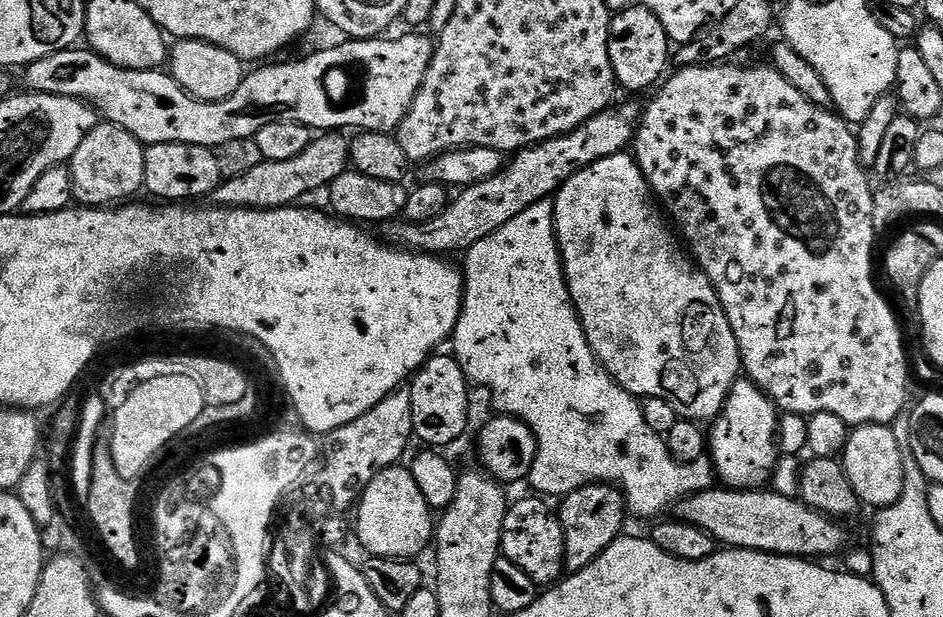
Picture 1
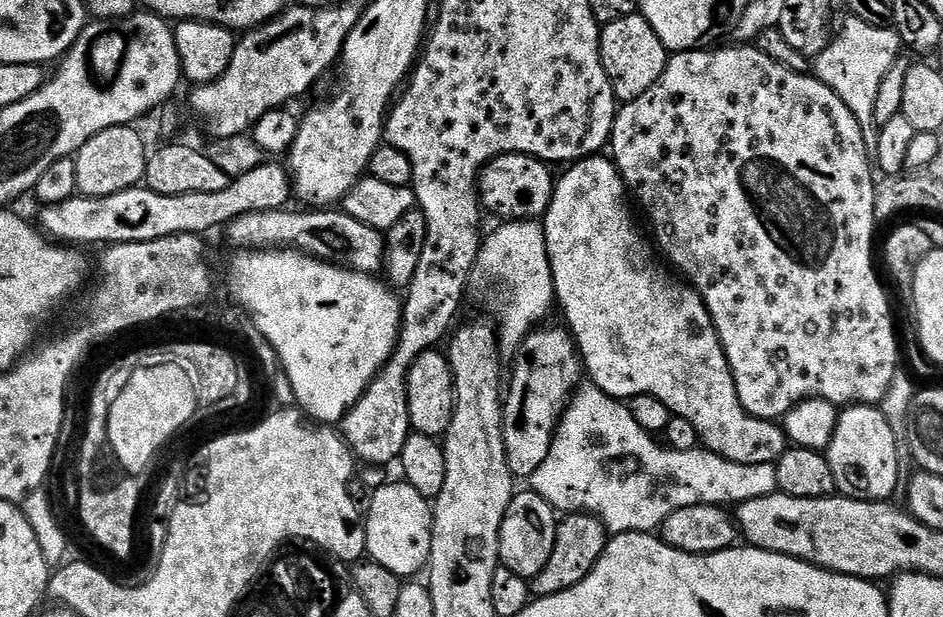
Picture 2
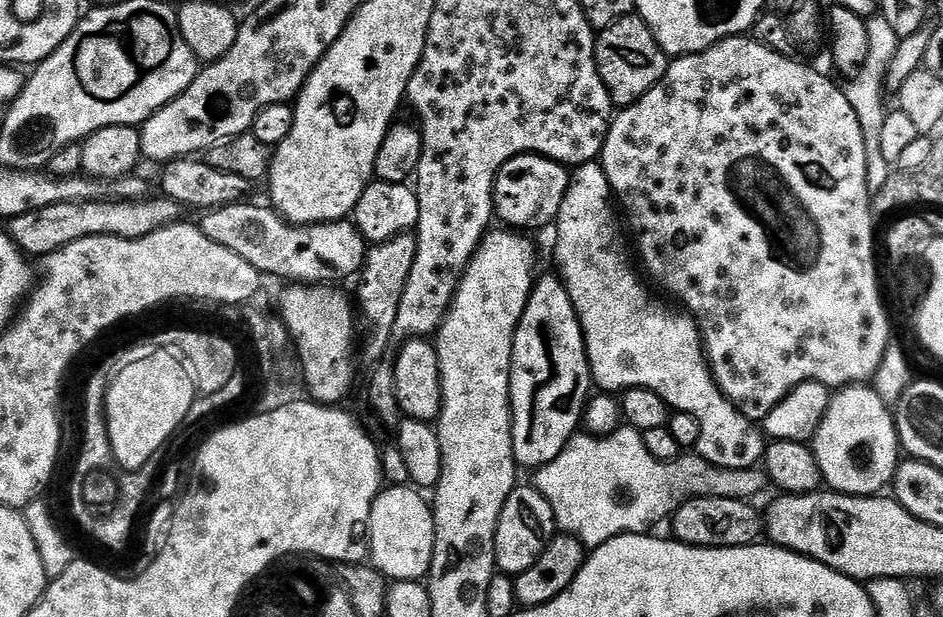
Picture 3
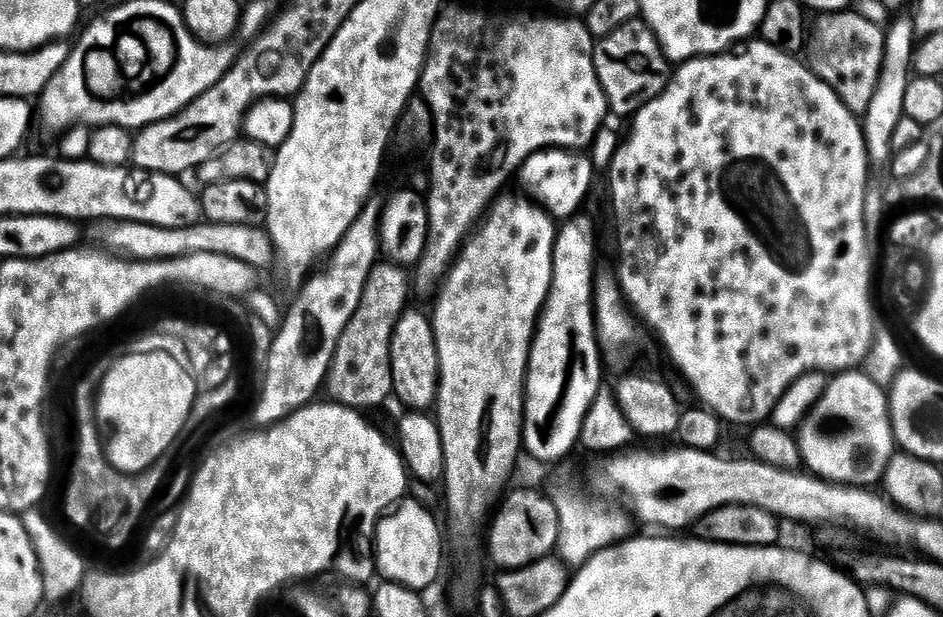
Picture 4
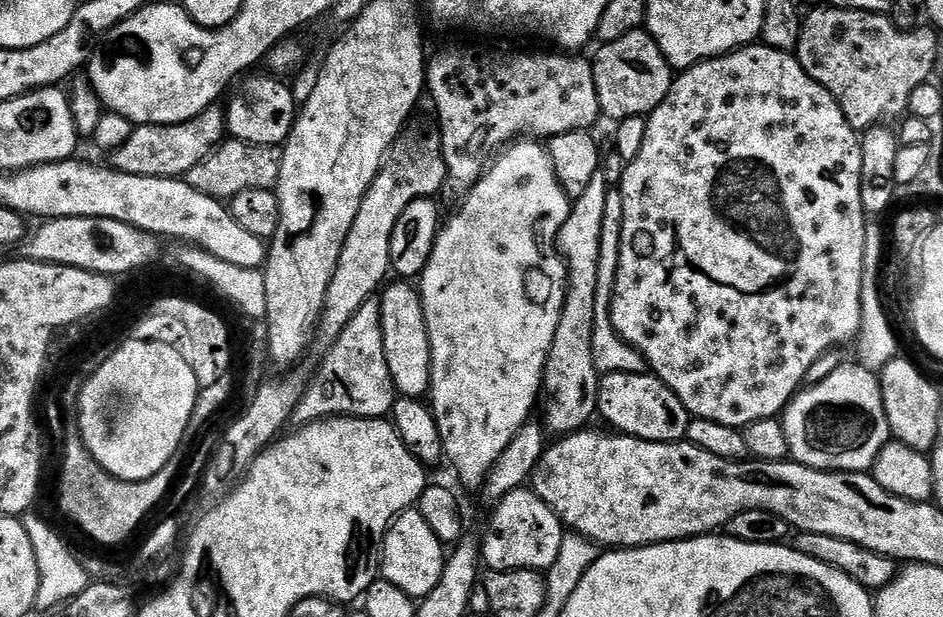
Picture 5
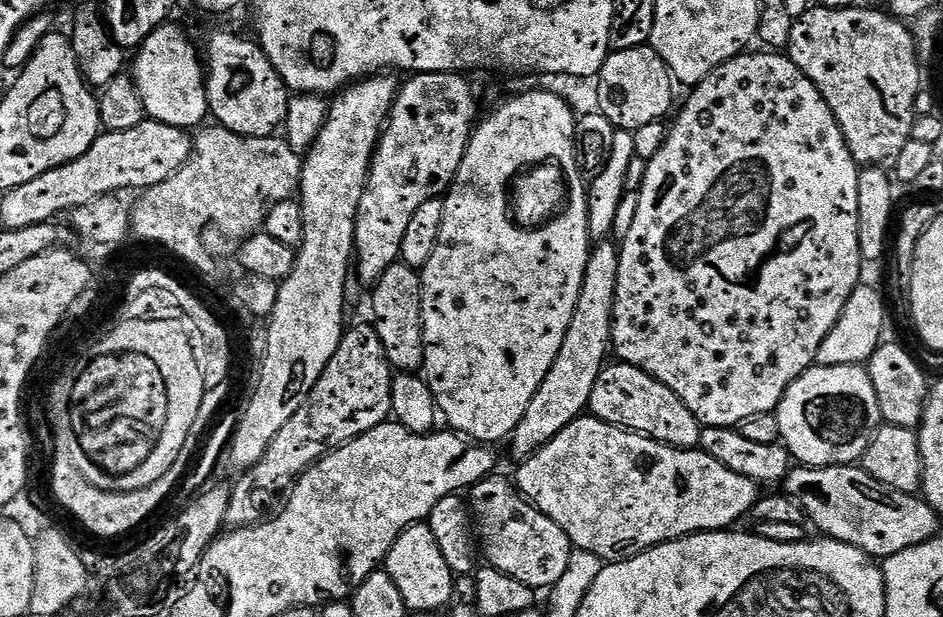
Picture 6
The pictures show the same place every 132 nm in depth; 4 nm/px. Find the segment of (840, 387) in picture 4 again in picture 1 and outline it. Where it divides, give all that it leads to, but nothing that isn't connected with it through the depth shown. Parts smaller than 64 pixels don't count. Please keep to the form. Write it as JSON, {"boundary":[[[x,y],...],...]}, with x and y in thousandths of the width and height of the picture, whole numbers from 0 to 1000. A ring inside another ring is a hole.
{"boundary":[[[916,687],[912,694],[903,694],[899,702],[899,715],[893,734],[895,767],[906,794],[910,801],[913,818],[925,822],[925,827],[944,822],[953,810],[958,794],[957,734],[952,726],[952,715],[941,687]]]}

